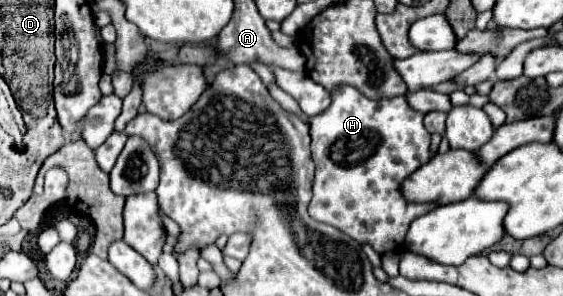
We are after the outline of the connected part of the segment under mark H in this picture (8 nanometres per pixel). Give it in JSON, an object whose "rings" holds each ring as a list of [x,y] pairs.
{"rings":[[[340,87],[332,93],[330,107],[310,119],[310,137],[312,159],[316,163],[310,217],[340,229],[342,233],[356,239],[360,245],[370,245],[380,255],[404,249],[404,237],[412,219],[424,215],[424,211],[432,211],[438,207],[436,203],[408,207],[408,201],[400,193],[402,181],[412,175],[414,169],[432,159],[430,133],[422,125],[422,113],[410,109],[404,95],[372,101],[360,91],[354,91],[354,87]]]}

